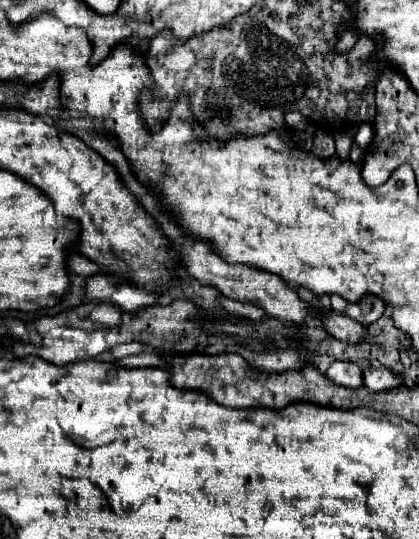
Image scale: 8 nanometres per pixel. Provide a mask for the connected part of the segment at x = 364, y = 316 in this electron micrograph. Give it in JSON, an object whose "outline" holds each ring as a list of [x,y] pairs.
{"outline":[[[332,295],[332,309],[362,325],[370,325],[384,315],[386,303],[380,297],[362,297],[362,301],[350,303],[338,295]]]}

